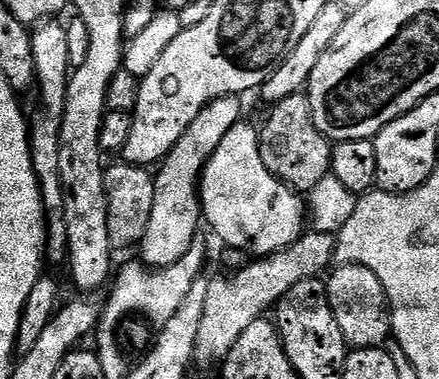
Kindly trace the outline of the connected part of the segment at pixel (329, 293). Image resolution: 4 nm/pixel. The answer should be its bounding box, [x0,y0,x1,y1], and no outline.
[325,264,392,347]

